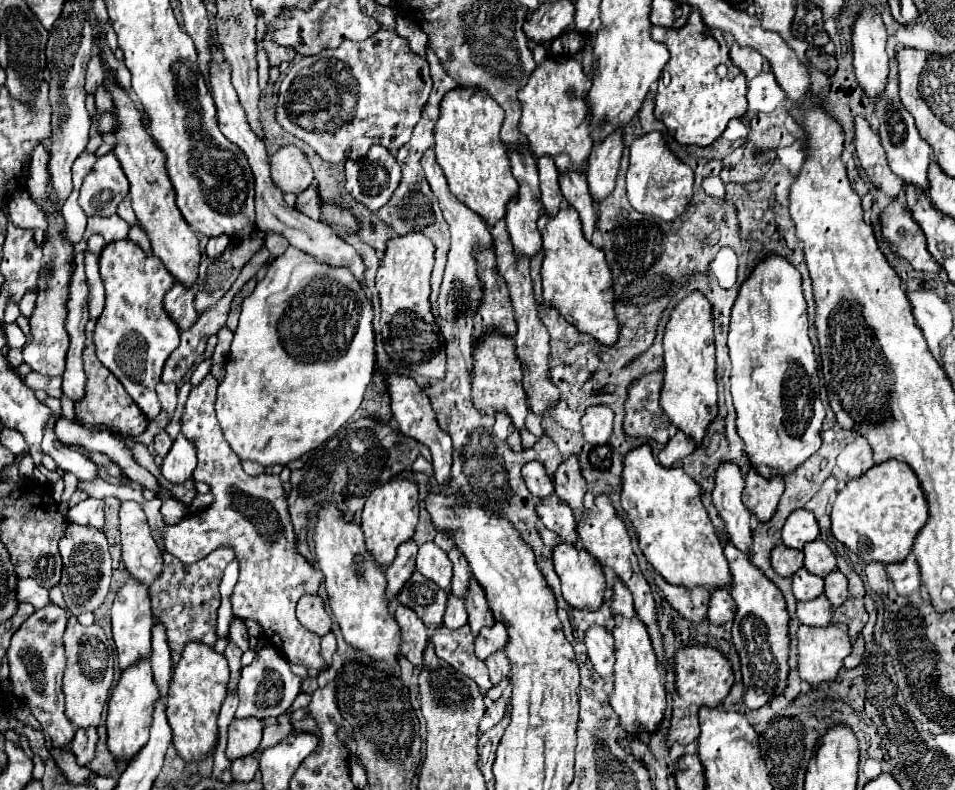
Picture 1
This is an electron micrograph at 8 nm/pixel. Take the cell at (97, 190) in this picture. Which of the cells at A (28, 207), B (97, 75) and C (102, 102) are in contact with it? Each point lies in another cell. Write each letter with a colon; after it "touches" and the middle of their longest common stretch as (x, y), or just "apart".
A: apart
B: apart
C: apart

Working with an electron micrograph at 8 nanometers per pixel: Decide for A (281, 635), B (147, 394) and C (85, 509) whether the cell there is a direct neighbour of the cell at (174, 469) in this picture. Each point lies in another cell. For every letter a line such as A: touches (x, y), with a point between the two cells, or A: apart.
A: touches (195, 449)
B: apart
C: apart

